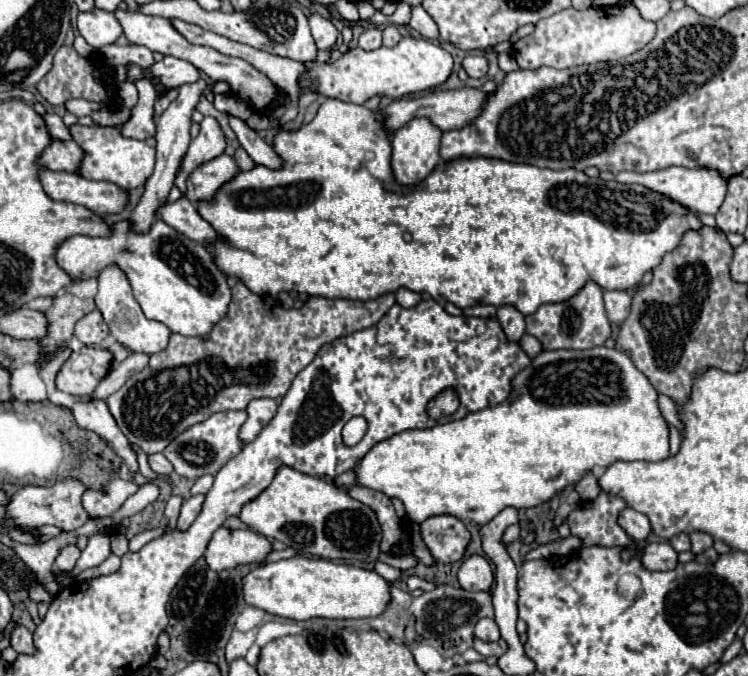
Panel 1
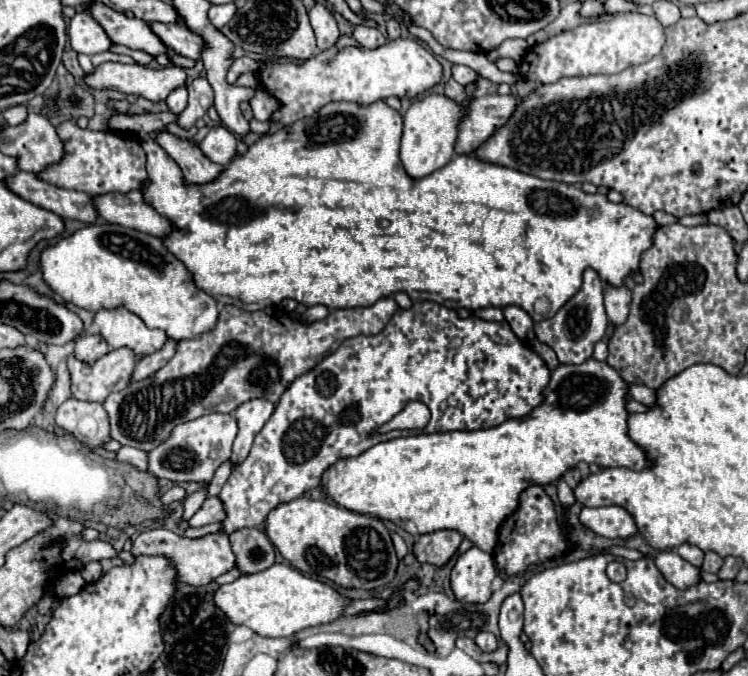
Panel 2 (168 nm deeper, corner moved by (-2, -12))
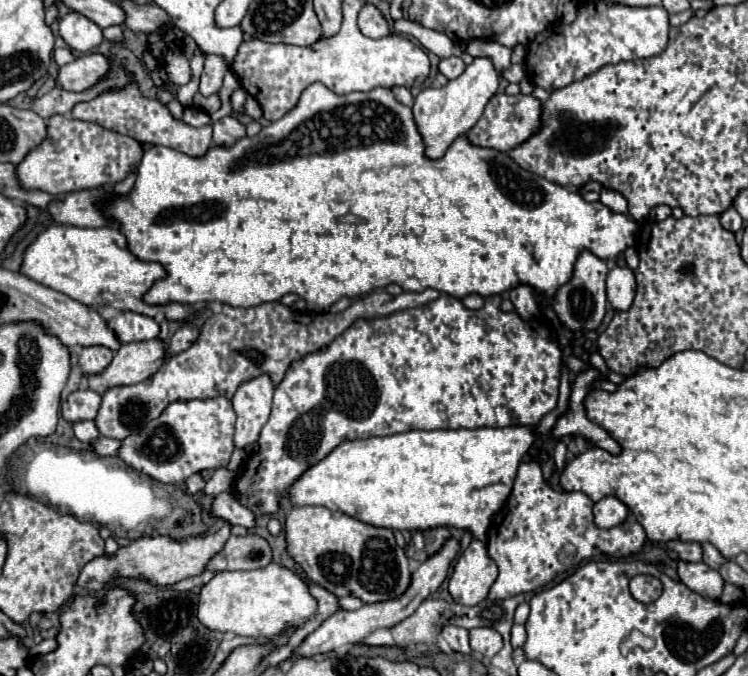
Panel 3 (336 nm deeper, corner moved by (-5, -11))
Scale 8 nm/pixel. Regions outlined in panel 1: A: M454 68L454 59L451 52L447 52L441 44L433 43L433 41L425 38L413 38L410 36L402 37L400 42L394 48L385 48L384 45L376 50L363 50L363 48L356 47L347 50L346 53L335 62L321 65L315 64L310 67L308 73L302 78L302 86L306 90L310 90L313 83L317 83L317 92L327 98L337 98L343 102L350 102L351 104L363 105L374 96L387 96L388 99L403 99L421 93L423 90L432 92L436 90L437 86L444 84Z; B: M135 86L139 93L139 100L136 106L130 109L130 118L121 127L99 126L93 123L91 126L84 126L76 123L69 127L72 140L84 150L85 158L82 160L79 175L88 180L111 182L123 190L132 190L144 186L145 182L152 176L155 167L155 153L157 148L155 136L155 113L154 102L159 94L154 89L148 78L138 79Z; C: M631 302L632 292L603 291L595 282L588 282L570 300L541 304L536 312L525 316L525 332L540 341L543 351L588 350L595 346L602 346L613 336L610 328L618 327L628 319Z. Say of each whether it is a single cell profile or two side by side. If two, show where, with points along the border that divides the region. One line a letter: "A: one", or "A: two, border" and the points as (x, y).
A: one
B: two, border (119, 127), (119, 131), (125, 137), (152, 137)
C: two, border (603, 291), (604, 311), (607, 320), (612, 326)

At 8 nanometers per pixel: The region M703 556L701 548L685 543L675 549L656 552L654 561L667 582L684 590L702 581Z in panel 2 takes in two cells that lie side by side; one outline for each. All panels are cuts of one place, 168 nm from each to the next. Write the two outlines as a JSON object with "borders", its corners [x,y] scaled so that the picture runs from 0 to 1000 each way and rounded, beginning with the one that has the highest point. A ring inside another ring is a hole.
{"borders":[[[[918,803],[910,805],[902,809],[902,817],[928,837],[937,839],[937,834],[940,834],[940,822],[943,822],[943,818],[933,808]]],[[[902,812],[877,817],[874,830],[890,859],[908,873],[924,870],[939,859],[939,852],[936,852],[939,849],[937,839],[928,837],[914,828],[902,817]]]]}

